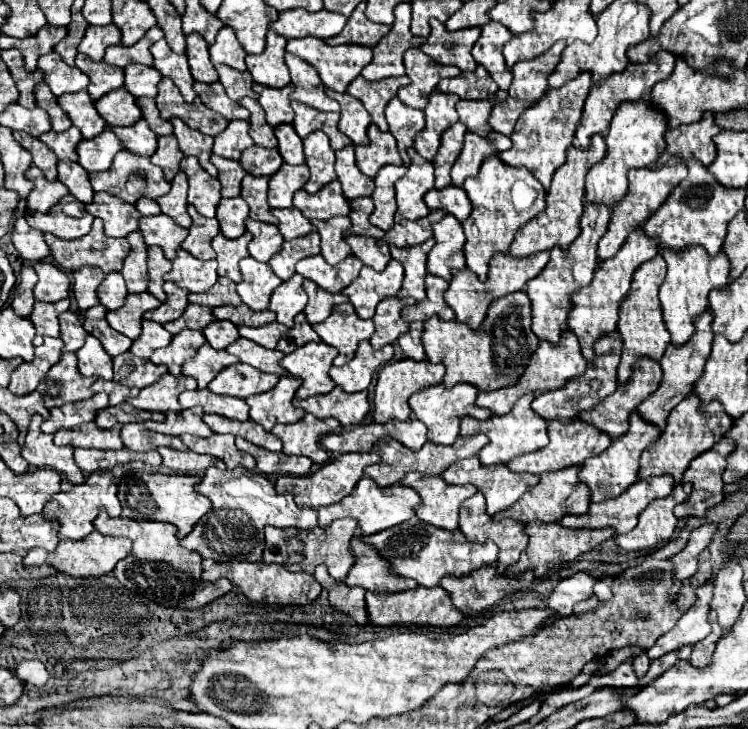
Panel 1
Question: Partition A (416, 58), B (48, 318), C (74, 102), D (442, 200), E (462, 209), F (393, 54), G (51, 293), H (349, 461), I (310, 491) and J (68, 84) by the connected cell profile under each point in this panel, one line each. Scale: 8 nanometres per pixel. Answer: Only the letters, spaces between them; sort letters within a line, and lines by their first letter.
A
B
C
D E
F
G
H I
J

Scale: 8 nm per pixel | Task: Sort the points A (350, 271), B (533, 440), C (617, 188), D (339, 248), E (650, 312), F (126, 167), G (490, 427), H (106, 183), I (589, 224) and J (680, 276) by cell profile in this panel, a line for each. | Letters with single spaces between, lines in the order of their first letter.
A
B G
C
D
E
F H
I
J

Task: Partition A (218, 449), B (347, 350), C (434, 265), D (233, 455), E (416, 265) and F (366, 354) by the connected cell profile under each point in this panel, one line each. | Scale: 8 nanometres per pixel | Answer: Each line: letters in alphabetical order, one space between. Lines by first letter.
A D
B
C
E
F

